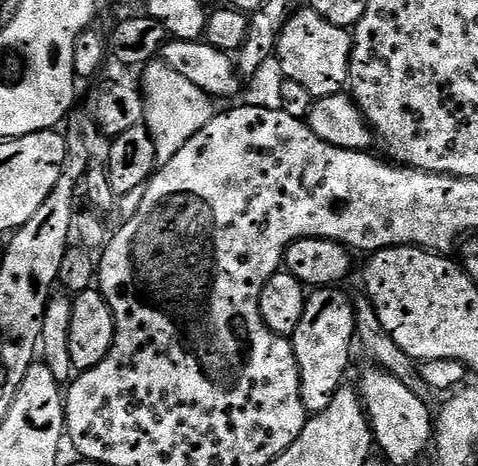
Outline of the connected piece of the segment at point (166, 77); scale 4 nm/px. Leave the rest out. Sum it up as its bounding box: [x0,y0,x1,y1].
[141,61,215,164]

